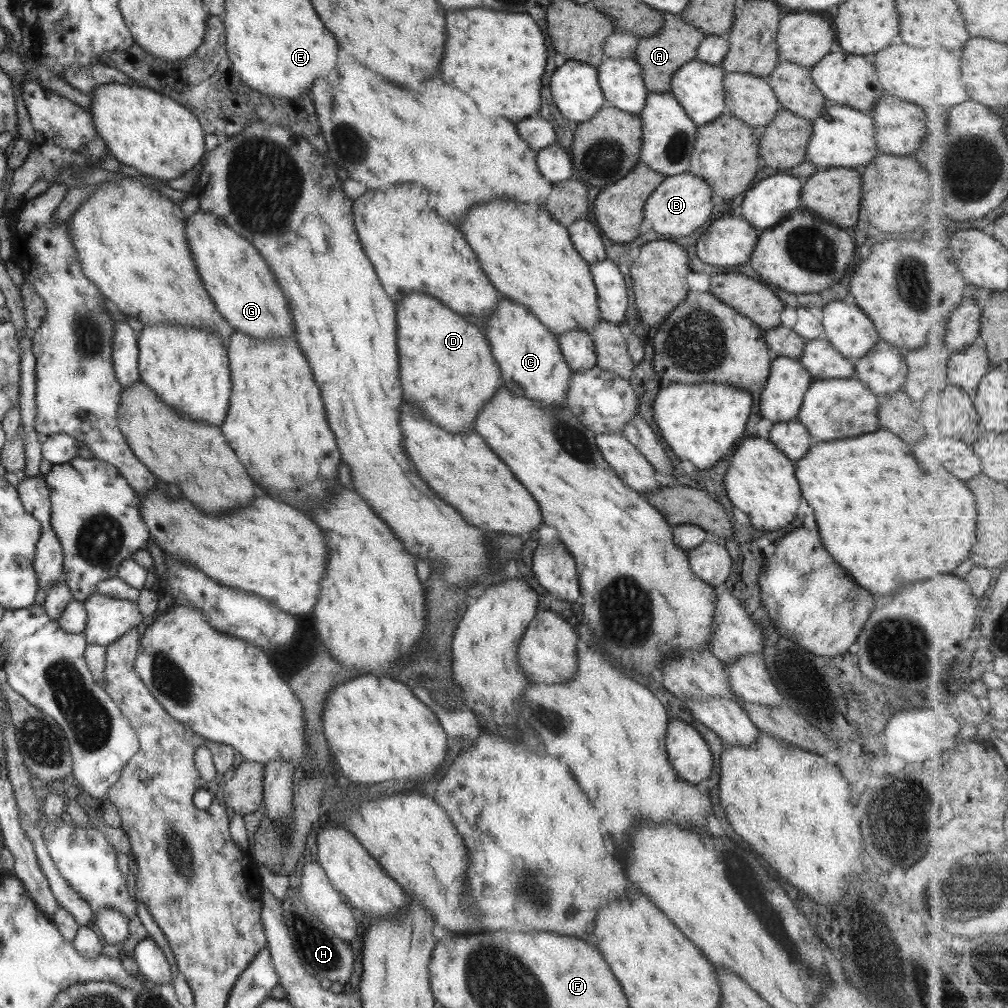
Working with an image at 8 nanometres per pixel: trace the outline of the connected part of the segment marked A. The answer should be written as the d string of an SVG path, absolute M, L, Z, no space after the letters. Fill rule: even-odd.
M662 11L664 23L660 31L653 36L640 37L635 60L641 69L645 88L649 93L669 93L669 82L672 74L686 62L693 61L696 56L697 46L705 38L705 33L687 24L680 15L669 14Z

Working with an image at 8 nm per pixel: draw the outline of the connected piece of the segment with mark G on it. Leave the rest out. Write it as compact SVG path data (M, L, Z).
M196 212L185 218L185 237L192 255L195 271L201 279L203 289L207 291L209 299L215 305L217 312L225 319L225 322L235 328L237 332L245 332L259 340L271 340L271 338L289 338L293 336L293 324L289 316L289 308L285 304L285 296L281 287L277 285L270 268L261 259L261 255L247 240L238 236L228 225L223 224L217 216L209 212Z

